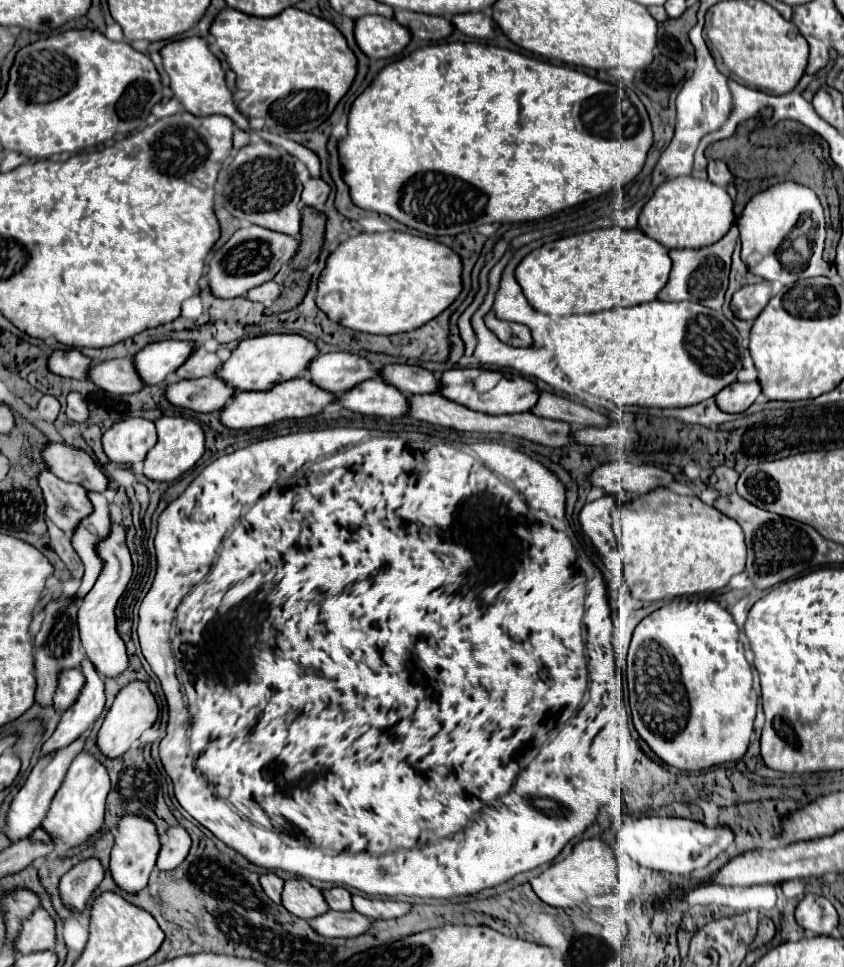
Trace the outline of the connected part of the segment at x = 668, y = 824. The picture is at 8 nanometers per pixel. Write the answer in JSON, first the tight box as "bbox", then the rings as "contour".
{"bbox":[618,816,734,878],"contour":[[[644,816],[638,820],[628,820],[618,830],[618,842],[626,846],[630,858],[640,866],[692,878],[706,876],[710,860],[718,858],[732,844],[732,840],[734,832],[730,826],[708,828],[702,822],[668,816]]]}

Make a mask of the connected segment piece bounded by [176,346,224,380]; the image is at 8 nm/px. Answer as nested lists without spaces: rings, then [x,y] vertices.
[[[198,346],[192,356],[178,368],[178,378],[192,380],[192,378],[204,378],[204,376],[214,376],[224,362],[214,354],[206,352],[202,346]]]

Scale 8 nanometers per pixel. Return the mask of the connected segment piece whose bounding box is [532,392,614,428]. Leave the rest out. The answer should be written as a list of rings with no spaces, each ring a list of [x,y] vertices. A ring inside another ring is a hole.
[[[540,392],[540,400],[538,404],[532,408],[534,414],[542,416],[542,418],[552,418],[552,420],[562,420],[572,424],[574,428],[588,428],[588,426],[608,426],[614,424],[612,418],[584,406],[578,402],[572,402],[568,398],[550,394],[550,392]]]

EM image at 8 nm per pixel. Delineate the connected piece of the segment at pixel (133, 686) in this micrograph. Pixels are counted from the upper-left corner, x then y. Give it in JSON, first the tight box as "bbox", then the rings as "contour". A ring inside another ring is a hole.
{"bbox":[96,682,158,760],"contour":[[[130,682],[128,686],[124,686],[118,692],[112,708],[108,710],[104,722],[98,730],[98,736],[96,736],[98,750],[112,760],[120,758],[134,744],[134,740],[138,740],[140,734],[154,724],[156,716],[158,716],[158,706],[156,706],[152,692],[148,690],[148,686],[144,682]]]}

